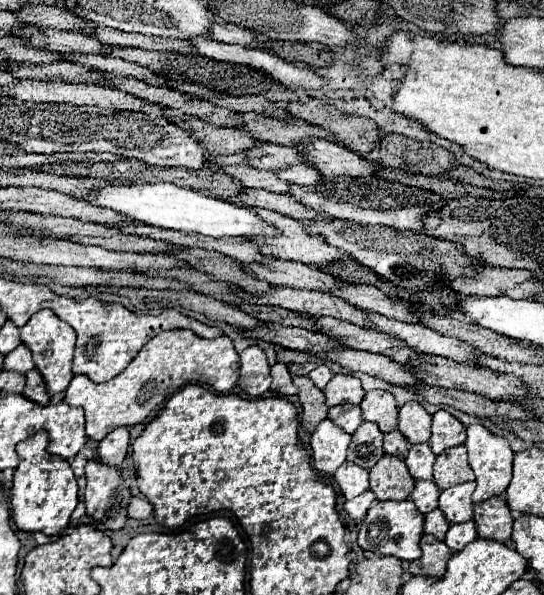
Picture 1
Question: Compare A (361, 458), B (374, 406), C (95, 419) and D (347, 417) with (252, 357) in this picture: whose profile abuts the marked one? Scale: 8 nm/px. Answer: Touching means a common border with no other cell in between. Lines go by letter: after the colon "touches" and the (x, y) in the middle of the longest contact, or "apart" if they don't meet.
A: apart
B: apart
C: touches (239, 368)
D: apart

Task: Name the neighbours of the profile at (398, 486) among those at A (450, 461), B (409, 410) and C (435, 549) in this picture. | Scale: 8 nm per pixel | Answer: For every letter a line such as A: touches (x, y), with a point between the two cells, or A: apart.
A: apart
B: apart
C: apart

